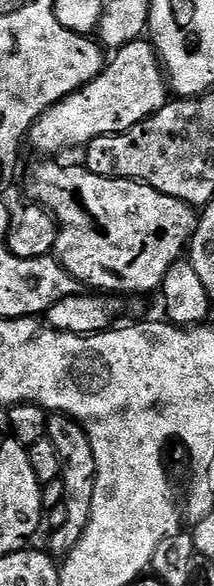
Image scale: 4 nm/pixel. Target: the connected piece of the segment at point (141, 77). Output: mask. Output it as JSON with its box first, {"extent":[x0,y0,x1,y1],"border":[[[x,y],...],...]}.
{"extent":[29,38,169,158],"border":[[[140,38],[129,42],[125,46],[114,49],[115,56],[106,61],[101,70],[101,74],[93,82],[89,82],[84,88],[79,88],[73,94],[66,96],[61,102],[57,102],[45,114],[41,114],[35,120],[35,125],[31,127],[29,133],[29,144],[40,152],[40,157],[55,158],[58,152],[67,152],[70,148],[82,149],[84,146],[91,144],[97,138],[102,136],[112,136],[121,134],[141,122],[145,122],[157,110],[161,110],[169,103],[169,85],[166,75],[163,71],[159,54],[155,50],[155,45],[150,39]]]}

